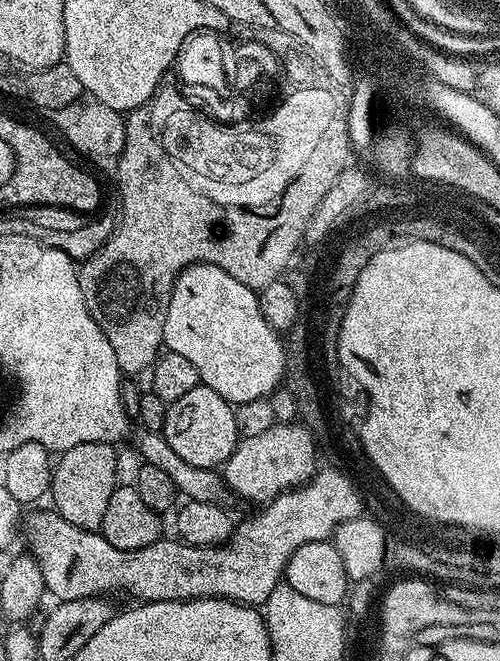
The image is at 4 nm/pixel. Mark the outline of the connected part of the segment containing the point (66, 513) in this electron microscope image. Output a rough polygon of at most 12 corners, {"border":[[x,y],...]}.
{"border":[[86,442],[59,453],[51,507],[99,532],[118,487],[116,451]]}

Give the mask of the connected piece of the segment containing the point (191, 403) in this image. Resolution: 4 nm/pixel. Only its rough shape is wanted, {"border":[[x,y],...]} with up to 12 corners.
{"border":[[203,386],[167,405],[162,434],[195,468],[238,443],[235,407]]}

